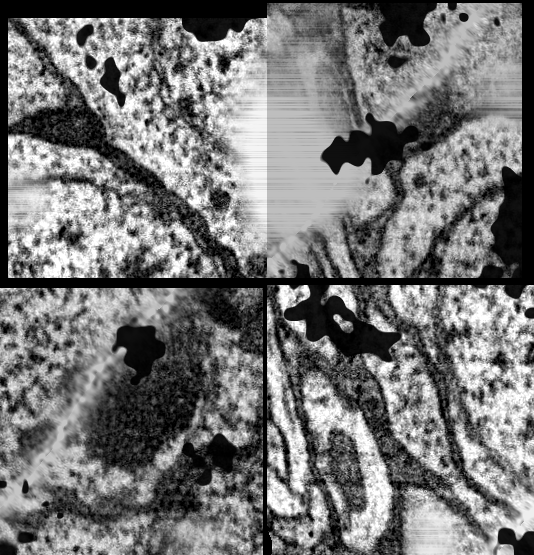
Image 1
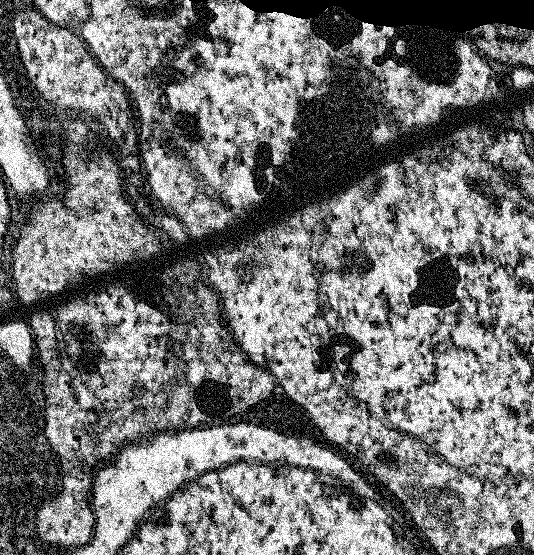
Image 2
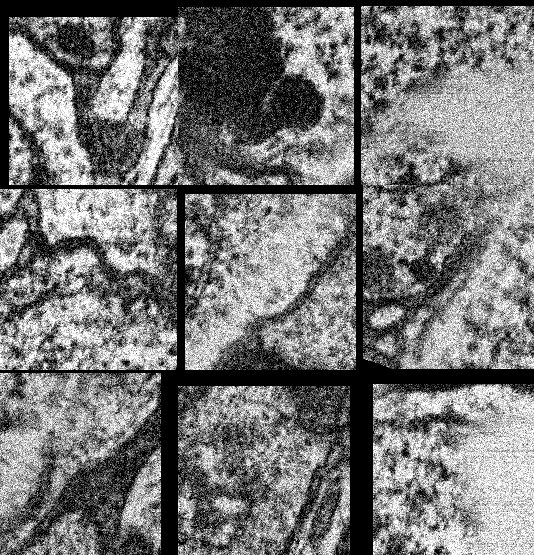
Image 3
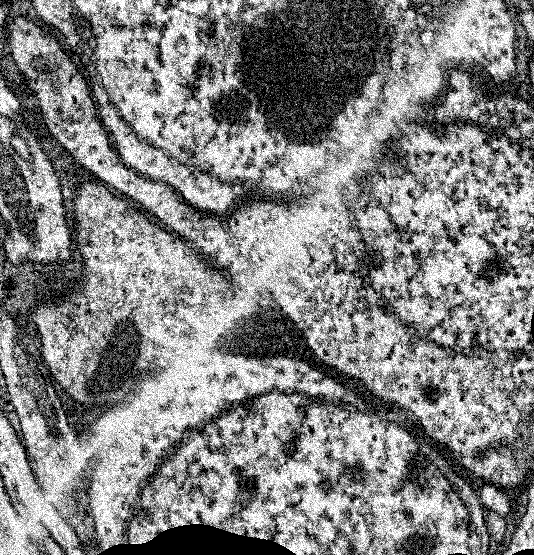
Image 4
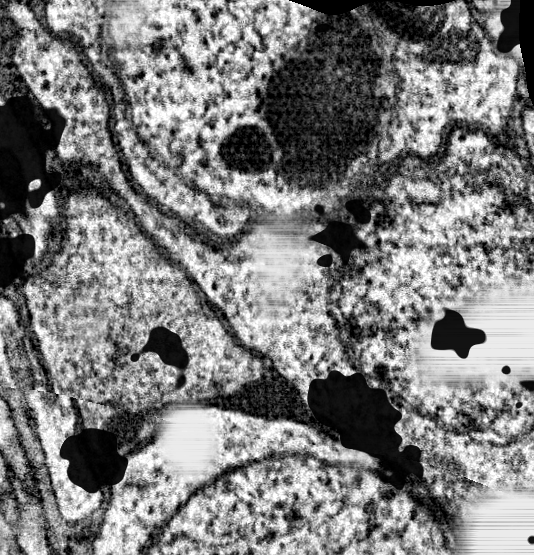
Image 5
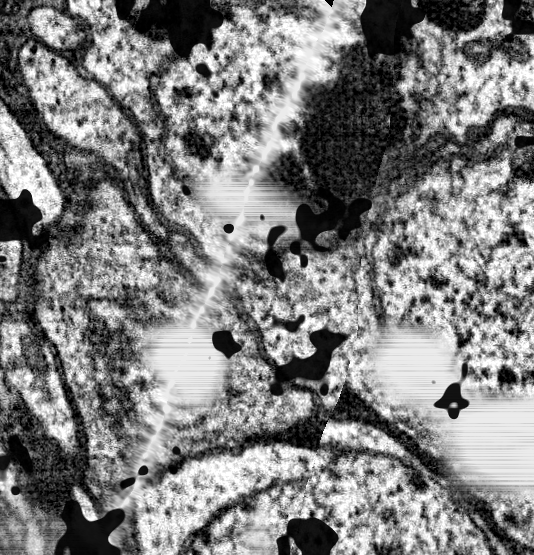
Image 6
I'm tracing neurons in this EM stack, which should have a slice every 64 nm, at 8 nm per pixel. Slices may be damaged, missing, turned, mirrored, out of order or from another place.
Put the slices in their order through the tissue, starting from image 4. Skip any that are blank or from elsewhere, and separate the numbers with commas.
4, 1, 5, 3, 6, 2

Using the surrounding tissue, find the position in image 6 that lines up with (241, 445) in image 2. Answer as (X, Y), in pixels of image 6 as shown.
(286, 465)

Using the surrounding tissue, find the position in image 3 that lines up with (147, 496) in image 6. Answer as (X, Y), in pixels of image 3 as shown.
(60, 76)

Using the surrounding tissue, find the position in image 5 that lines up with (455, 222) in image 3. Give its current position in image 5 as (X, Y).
(452, 479)

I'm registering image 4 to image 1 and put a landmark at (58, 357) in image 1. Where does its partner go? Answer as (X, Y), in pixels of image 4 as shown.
(236, 20)

